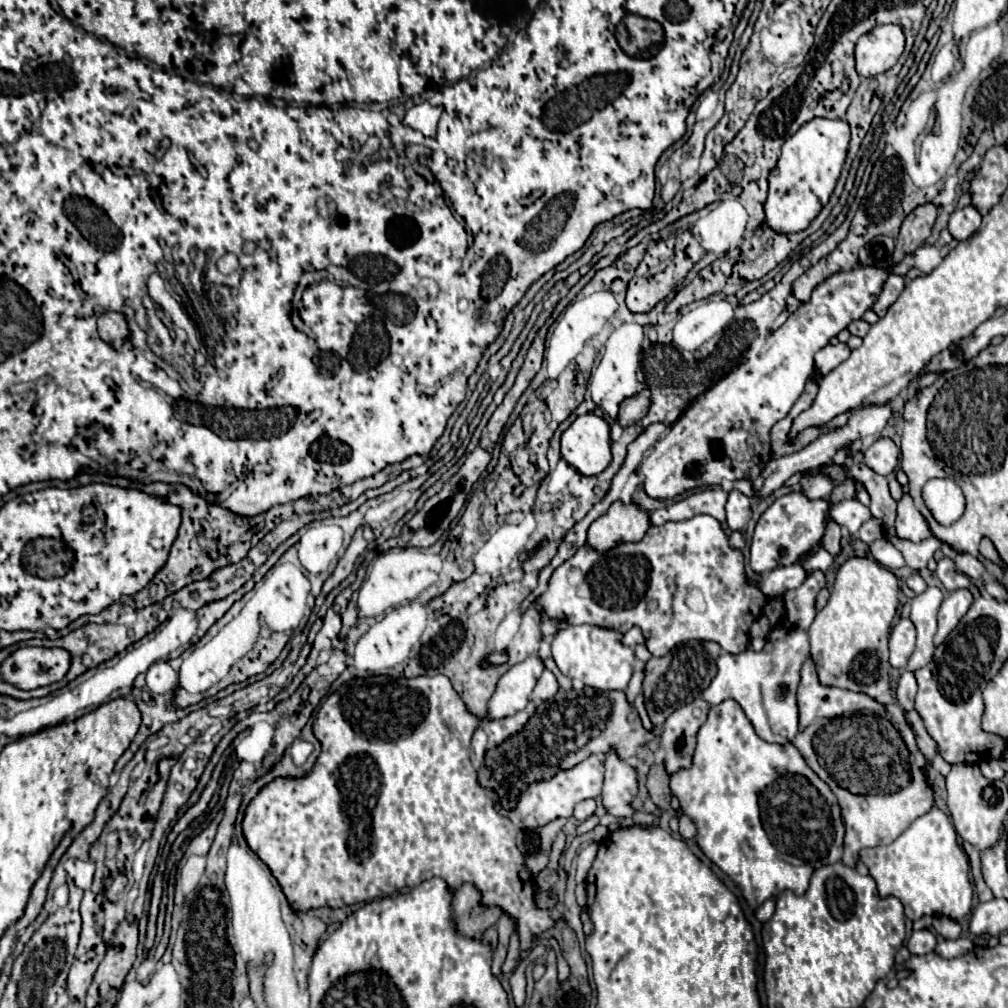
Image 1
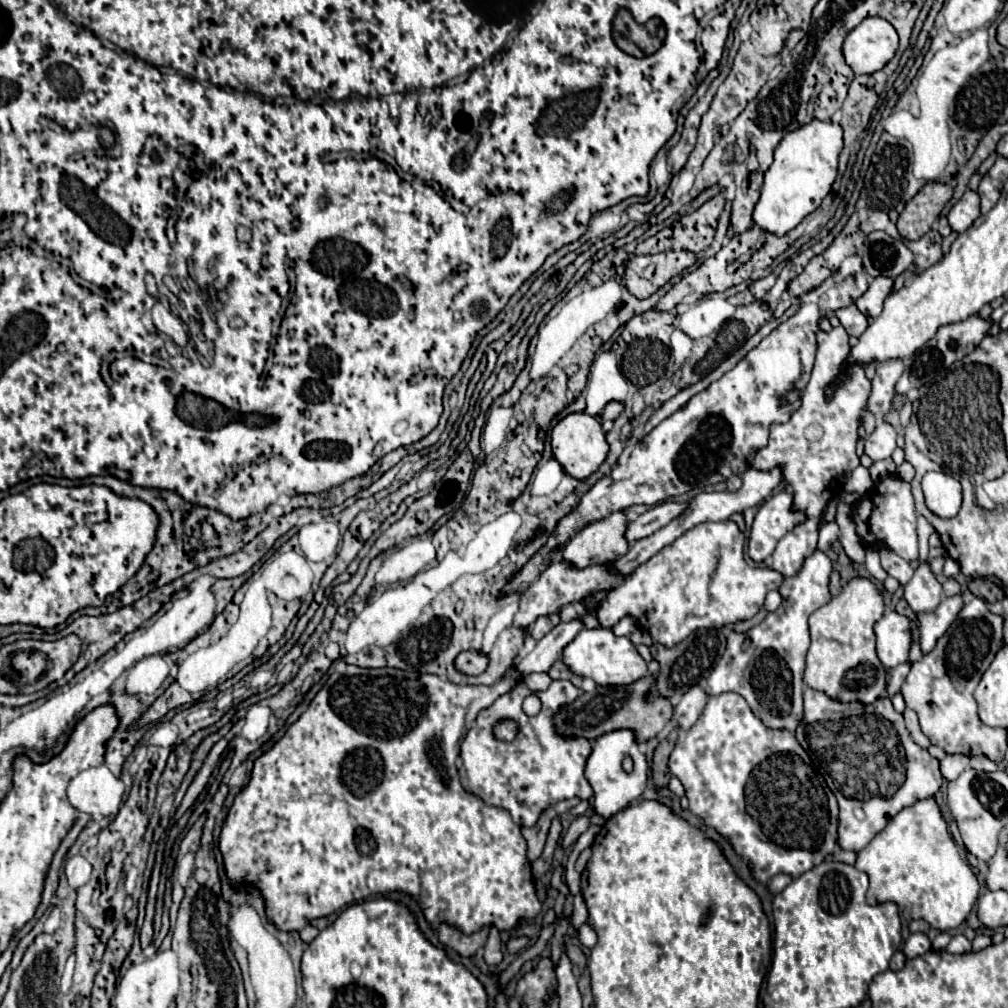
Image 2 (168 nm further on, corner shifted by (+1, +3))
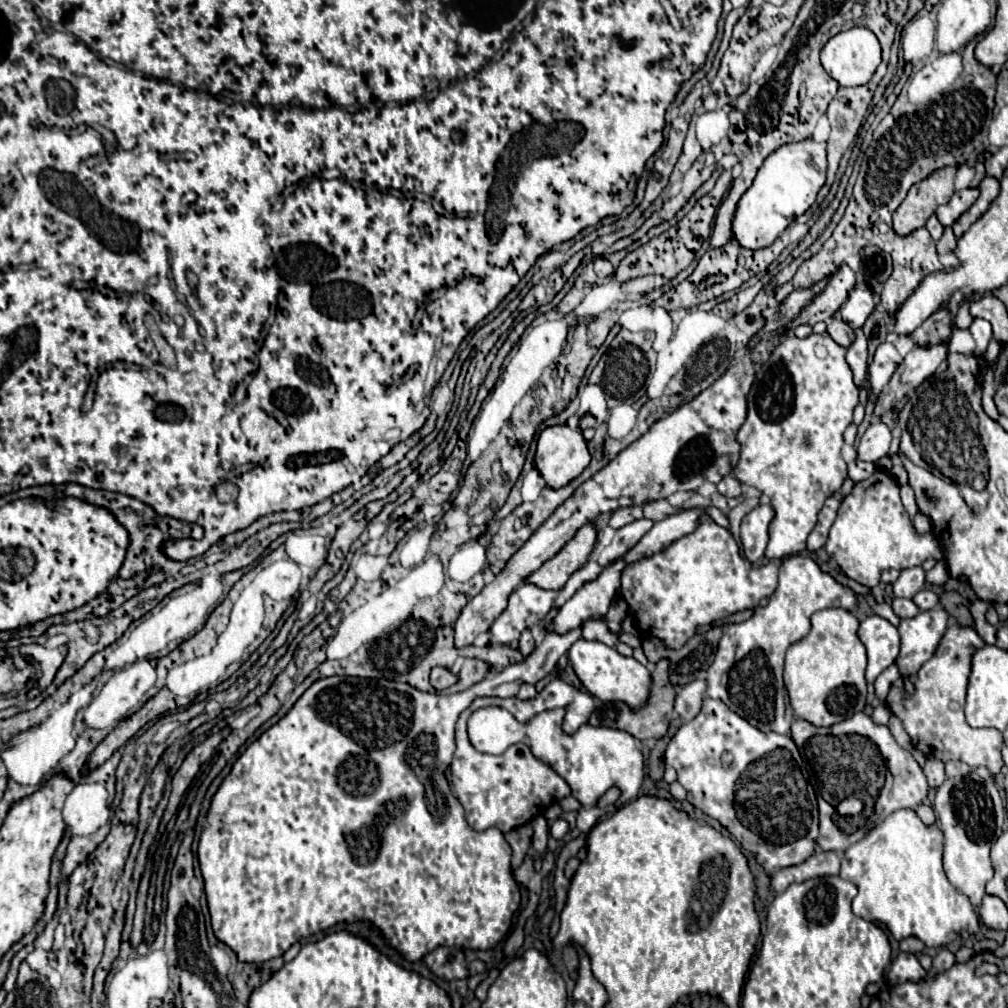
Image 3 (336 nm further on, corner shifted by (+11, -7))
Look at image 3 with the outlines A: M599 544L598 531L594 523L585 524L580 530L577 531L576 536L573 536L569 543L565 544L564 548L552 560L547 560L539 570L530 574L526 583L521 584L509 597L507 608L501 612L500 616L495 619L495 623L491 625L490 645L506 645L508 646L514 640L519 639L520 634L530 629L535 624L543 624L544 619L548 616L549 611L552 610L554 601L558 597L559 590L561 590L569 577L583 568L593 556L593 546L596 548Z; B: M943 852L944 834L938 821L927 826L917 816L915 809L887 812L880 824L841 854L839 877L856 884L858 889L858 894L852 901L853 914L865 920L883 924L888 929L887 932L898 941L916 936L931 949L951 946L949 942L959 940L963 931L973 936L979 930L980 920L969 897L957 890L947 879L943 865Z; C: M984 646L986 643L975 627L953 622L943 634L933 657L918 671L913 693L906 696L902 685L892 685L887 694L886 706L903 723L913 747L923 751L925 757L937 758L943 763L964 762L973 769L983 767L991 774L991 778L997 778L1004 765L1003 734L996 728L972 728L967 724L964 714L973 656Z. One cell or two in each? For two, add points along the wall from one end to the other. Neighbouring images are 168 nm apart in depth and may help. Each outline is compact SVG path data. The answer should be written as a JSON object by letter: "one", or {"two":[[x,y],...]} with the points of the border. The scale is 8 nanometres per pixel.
{"A":{"two":[[526,583],[532,582],[544,589],[555,589],[558,591]]},"B":"one","C":"one"}

